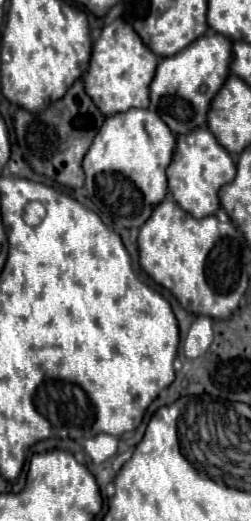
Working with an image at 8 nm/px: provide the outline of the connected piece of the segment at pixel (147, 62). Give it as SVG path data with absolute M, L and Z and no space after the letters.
M116 19L108 23L92 43L90 67L84 75L86 93L104 115L116 115L132 107L148 107L148 85L156 73L156 65L158 57L142 43L136 31L122 19Z

